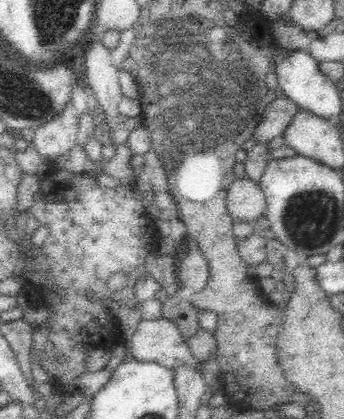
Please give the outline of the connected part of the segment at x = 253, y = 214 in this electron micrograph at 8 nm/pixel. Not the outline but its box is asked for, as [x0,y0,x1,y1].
[227,178,266,222]

